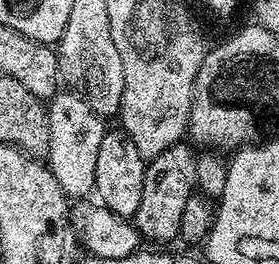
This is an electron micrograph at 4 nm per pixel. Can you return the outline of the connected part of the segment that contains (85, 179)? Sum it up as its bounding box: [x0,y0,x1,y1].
[46,93,106,199]

